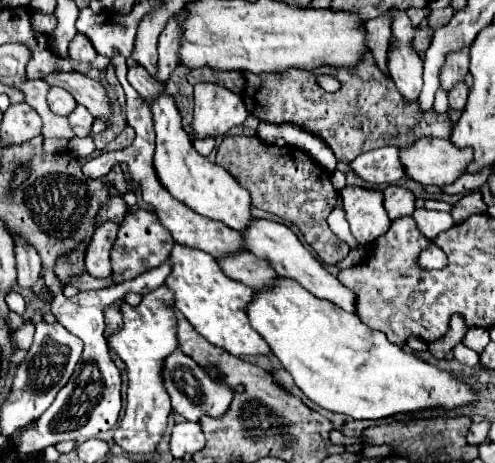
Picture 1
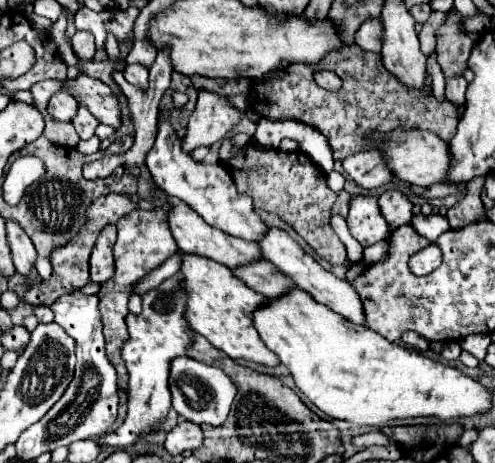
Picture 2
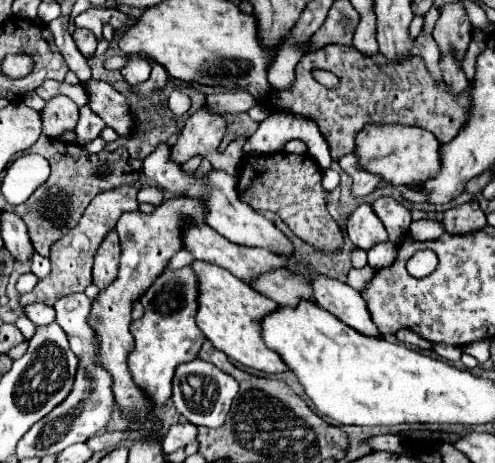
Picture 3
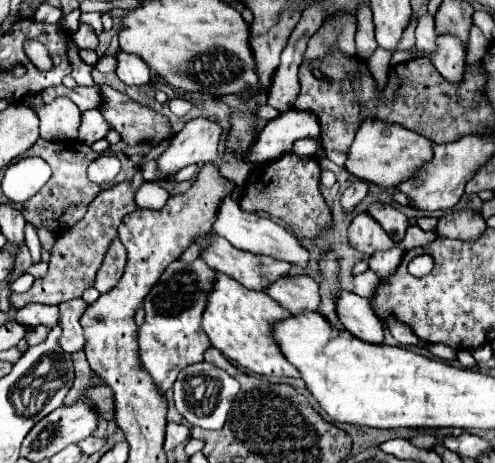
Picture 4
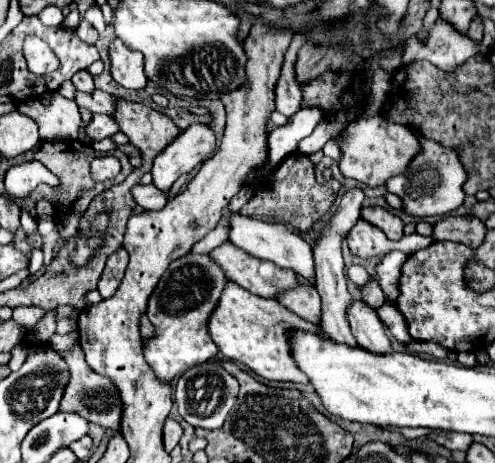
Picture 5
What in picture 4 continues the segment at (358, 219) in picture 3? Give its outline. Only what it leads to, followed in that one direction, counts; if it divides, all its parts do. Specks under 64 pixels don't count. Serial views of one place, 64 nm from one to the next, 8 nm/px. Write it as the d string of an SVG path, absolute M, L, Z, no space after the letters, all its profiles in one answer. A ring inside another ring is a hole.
M360 212L358 216L354 216L348 228L348 240L362 254L372 254L376 250L386 250L394 246L394 242L388 240L384 228L380 228L380 224L376 224L376 220L368 216L368 212Z

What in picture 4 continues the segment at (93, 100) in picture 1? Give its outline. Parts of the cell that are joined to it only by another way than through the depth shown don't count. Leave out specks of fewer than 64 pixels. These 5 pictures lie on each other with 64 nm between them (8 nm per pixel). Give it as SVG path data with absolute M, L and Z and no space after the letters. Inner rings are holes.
M106 84L100 86L100 92L104 92L104 108L98 110L126 144L134 146L144 140L160 142L172 134L166 116L154 112L152 108L140 106L126 94Z

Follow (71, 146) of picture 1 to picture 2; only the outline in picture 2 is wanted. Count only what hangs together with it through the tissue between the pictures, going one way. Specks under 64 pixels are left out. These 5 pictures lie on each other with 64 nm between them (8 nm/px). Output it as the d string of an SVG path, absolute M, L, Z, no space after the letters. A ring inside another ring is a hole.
M92 136L90 140L80 140L80 144L76 144L76 150L80 150L82 154L94 154L100 148L100 138Z

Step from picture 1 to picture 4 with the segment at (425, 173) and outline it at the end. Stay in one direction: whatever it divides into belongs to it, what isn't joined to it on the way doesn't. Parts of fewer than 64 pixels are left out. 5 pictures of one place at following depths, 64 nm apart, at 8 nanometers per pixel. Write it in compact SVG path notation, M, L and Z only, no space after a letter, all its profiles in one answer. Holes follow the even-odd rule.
M366 120L356 132L352 148L348 150L346 170L360 180L394 188L396 184L412 178L424 164L432 160L432 146L432 140L426 140L426 136L420 136L418 132L412 132L400 124Z

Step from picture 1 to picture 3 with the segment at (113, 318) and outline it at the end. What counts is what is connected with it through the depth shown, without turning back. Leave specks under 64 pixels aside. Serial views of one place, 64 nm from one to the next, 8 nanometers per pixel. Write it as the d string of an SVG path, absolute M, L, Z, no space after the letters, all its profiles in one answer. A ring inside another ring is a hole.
M178 196L178 198L162 202L152 214L144 214L136 210L136 212L126 212L124 216L120 216L116 224L116 232L120 236L120 272L108 288L100 290L100 294L96 296L92 304L92 316L90 316L90 326L94 328L100 340L100 362L112 374L112 390L116 396L116 404L124 410L124 414L130 420L142 422L144 428L148 430L156 428L156 424L146 422L152 406L142 394L142 390L132 382L132 376L126 366L126 356L134 346L134 338L128 330L132 322L130 312L132 312L132 302L150 288L150 284L164 270L168 260L182 248L182 240L180 240L182 218L204 222L204 208L200 208L198 200Z

